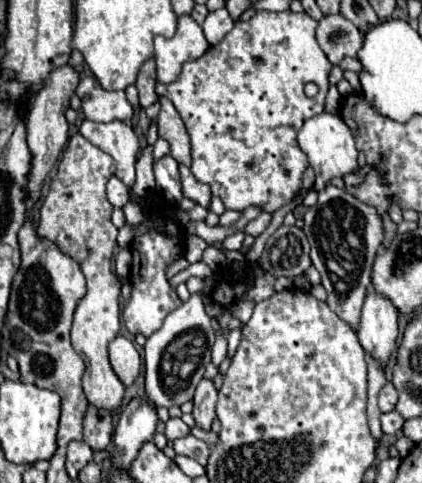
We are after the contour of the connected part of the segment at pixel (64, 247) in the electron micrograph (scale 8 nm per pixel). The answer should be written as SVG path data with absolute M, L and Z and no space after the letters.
M74 134L62 154L56 176L50 182L50 192L40 208L40 222L36 228L38 238L54 242L62 254L78 260L88 290L78 302L72 324L72 346L86 364L82 378L84 394L90 404L116 412L124 396L124 384L114 376L108 362L108 344L120 330L120 286L126 278L120 278L112 270L112 256L116 248L118 228L110 216L114 206L106 200L106 182L114 174L114 160L90 144L82 134Z

